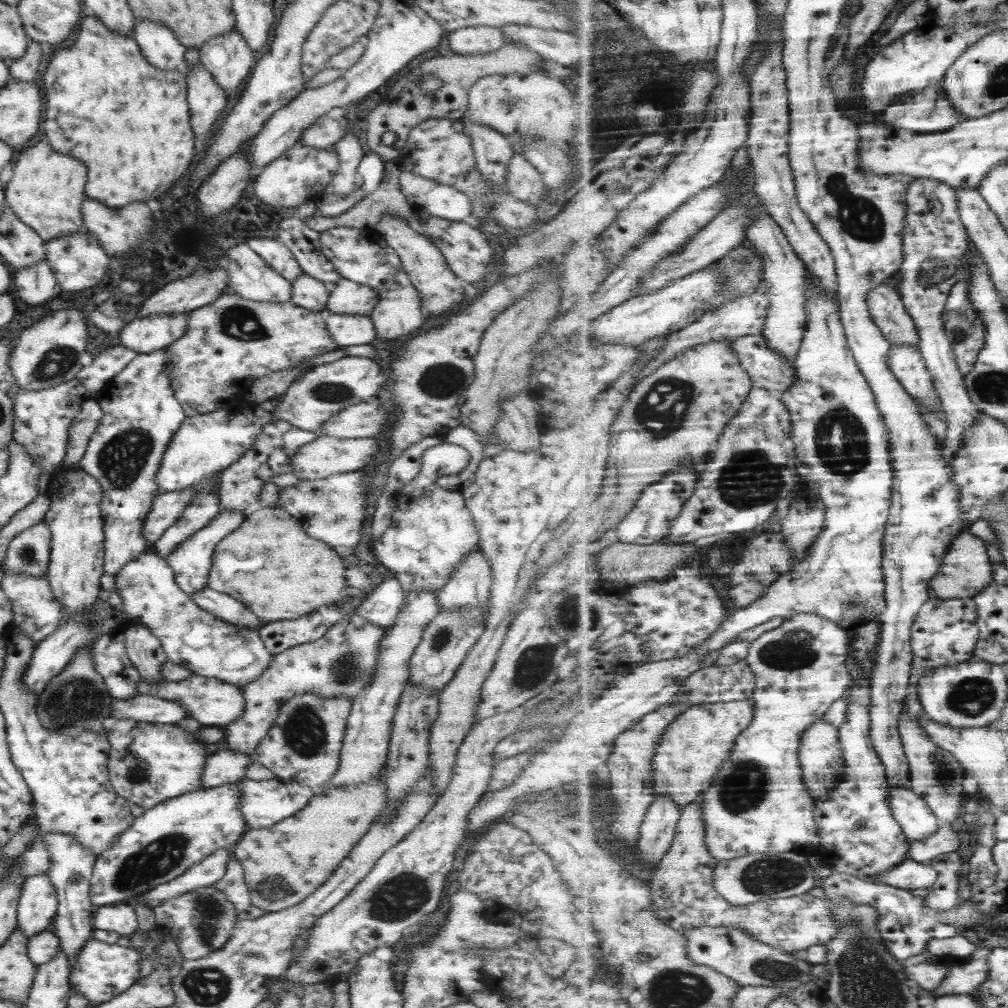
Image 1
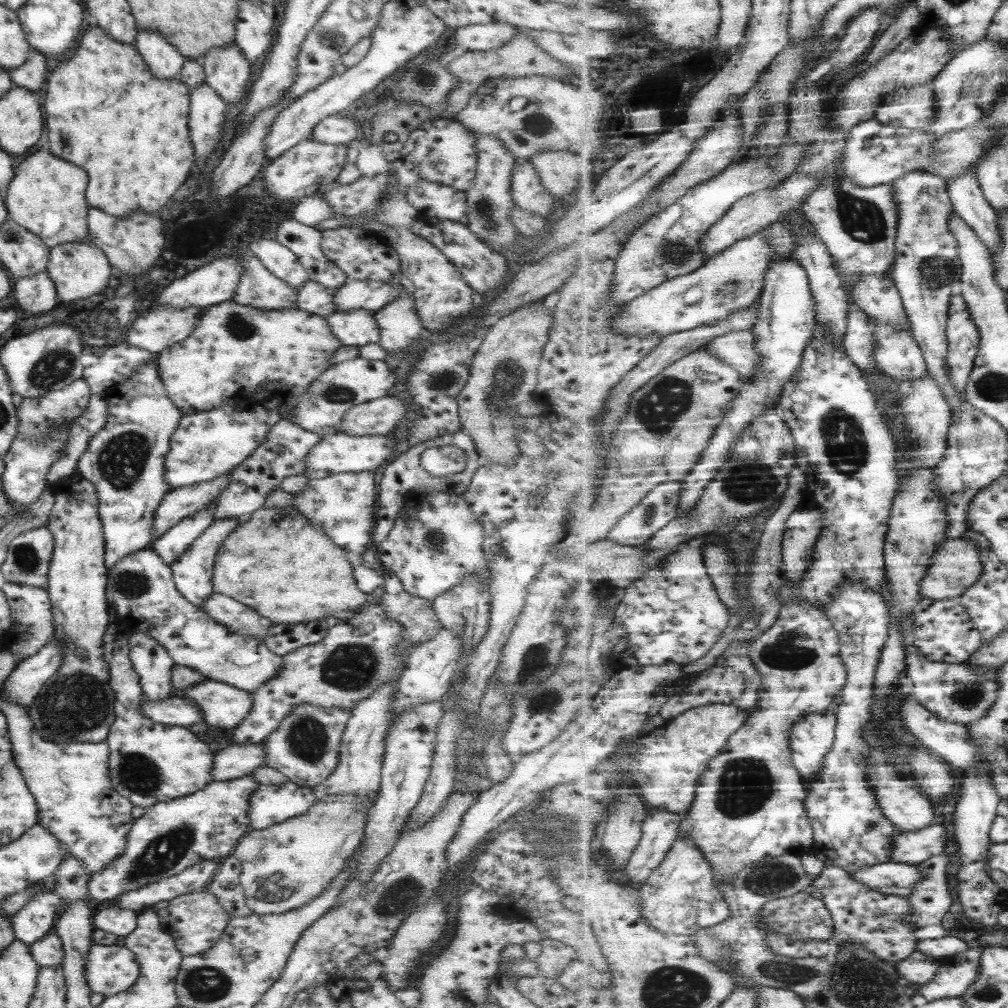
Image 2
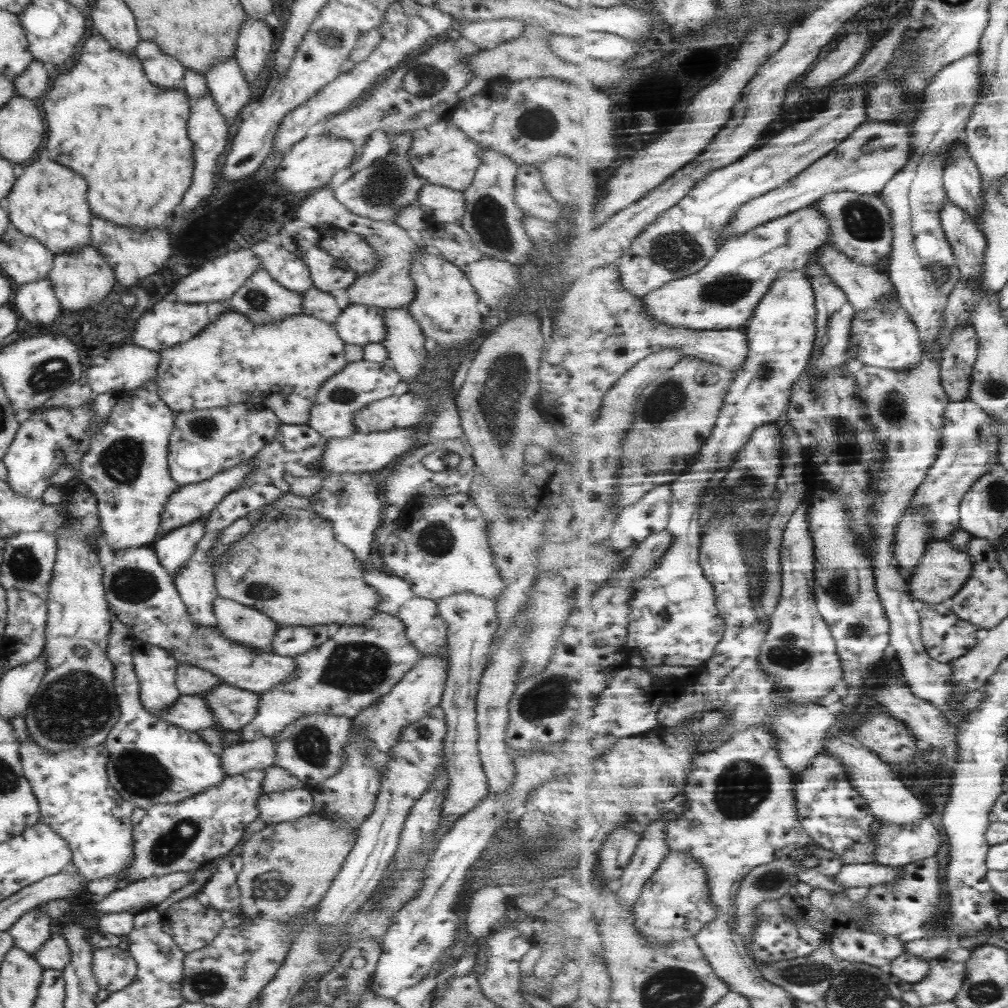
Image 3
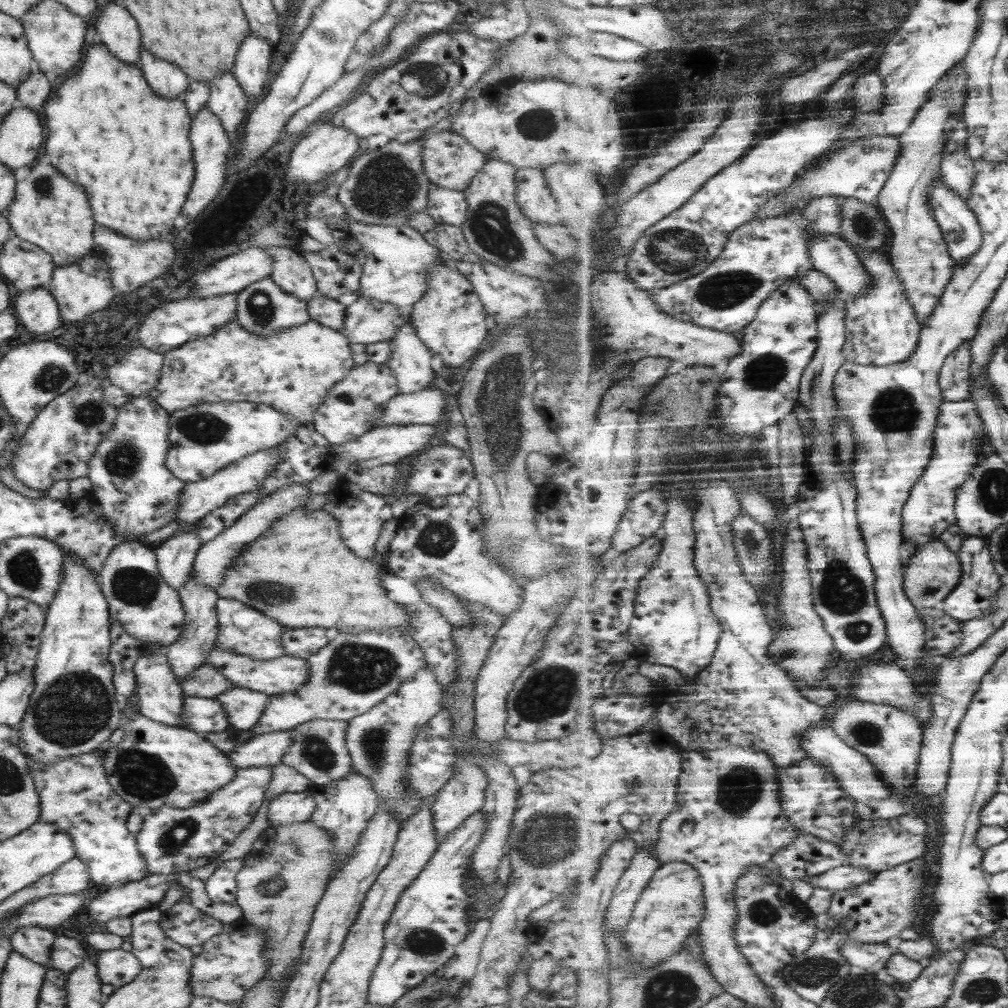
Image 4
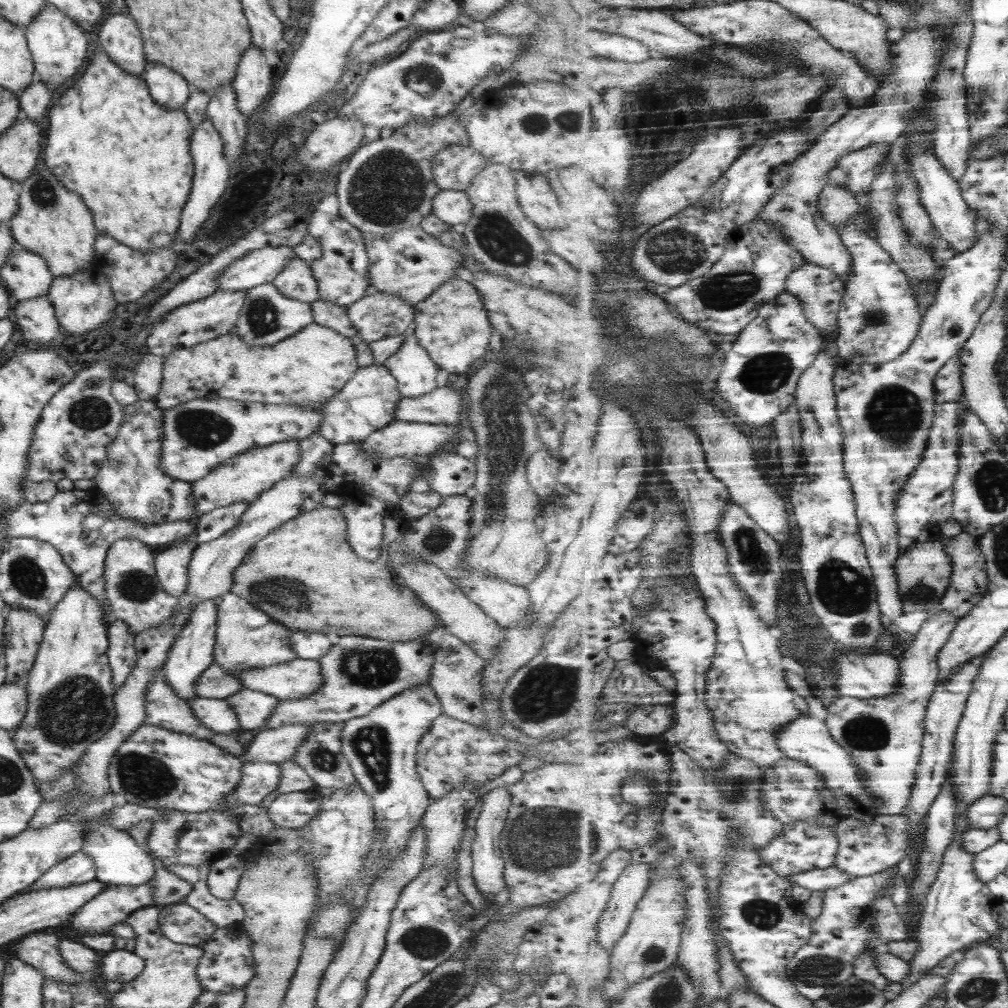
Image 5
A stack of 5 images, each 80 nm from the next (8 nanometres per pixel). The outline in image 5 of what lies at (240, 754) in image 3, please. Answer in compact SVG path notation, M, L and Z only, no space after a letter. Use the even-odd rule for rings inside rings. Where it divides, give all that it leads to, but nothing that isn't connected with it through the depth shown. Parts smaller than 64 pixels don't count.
M293 724L275 729L260 729L252 742L245 748L241 762L263 761L275 764L291 761L297 746L309 733L309 724Z

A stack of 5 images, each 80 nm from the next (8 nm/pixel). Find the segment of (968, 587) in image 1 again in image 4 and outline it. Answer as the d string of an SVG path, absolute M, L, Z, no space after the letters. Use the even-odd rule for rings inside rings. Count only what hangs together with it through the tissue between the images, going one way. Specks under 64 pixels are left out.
M937 539L920 547L916 555L906 560L906 595L919 609L938 607L959 584L961 575L962 564L956 553Z

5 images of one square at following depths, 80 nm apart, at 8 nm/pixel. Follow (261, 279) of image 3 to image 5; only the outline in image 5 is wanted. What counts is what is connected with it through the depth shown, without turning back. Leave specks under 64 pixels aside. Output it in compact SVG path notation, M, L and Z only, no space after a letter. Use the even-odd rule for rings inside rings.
M270 282L253 286L245 292L245 301L232 332L247 346L271 346L312 322L309 303L283 297Z

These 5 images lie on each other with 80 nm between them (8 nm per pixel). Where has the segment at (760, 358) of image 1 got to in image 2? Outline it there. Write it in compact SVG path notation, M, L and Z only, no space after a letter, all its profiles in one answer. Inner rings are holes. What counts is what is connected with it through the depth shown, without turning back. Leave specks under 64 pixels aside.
M752 330L731 331L706 342L706 348L721 360L729 362L747 378L757 374L760 356L755 350L756 338Z

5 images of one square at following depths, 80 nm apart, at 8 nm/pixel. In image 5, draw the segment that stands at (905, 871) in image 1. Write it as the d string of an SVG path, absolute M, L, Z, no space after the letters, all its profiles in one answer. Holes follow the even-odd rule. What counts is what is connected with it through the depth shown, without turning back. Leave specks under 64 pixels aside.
M837 867L816 868L813 870L798 872L794 875L787 876L792 884L797 884L809 891L837 888L853 879L848 872L843 872Z

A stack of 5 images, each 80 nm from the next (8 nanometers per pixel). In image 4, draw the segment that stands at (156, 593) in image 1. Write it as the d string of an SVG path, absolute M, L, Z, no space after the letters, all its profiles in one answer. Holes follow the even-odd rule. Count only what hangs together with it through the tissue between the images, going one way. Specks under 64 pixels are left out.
M121 541L109 551L96 578L100 591L108 604L108 616L121 624L123 630L138 643L155 643L169 646L182 631L184 610L177 591L173 590L159 574L153 550L139 541ZM214 640L214 644L208 650L206 663L212 664L217 672L220 672L227 681L241 688L262 692L268 697L274 694L295 692L309 676L309 669L306 665L306 660L302 658L283 655L279 658L271 660L257 660L250 656L236 654L228 650L221 650Z

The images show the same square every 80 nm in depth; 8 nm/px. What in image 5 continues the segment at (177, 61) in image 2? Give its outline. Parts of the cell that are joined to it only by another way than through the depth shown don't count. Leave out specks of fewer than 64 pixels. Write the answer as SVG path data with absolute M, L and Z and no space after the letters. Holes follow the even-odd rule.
M147 62L141 76L147 84L147 90L153 102L169 110L182 110L192 89L179 74L169 68Z

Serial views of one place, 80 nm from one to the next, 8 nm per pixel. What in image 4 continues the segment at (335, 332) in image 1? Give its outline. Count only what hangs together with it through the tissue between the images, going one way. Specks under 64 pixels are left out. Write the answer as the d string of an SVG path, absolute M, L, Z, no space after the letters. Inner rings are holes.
M361 297L344 308L343 318L341 333L349 343L362 345L389 341L397 329L409 321L406 310Z

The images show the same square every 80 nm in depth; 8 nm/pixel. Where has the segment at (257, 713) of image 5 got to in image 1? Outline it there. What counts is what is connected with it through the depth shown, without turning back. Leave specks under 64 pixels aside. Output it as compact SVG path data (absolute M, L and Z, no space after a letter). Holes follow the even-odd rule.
M191 675L179 682L150 682L141 680L136 684L136 695L149 695L177 703L179 708L185 710L187 717L197 721L202 727L225 728L229 722L239 719L243 712L244 700L240 687L233 686L215 678L205 678L199 675Z

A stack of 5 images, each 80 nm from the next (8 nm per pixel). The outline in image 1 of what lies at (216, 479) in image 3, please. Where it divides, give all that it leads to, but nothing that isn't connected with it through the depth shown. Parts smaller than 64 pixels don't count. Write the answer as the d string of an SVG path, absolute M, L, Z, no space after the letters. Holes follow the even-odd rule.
M192 486L171 492L159 492L153 498L150 509L145 513L145 519L141 523L141 534L147 542L155 542L165 529L168 529L185 507L196 496L196 490Z

